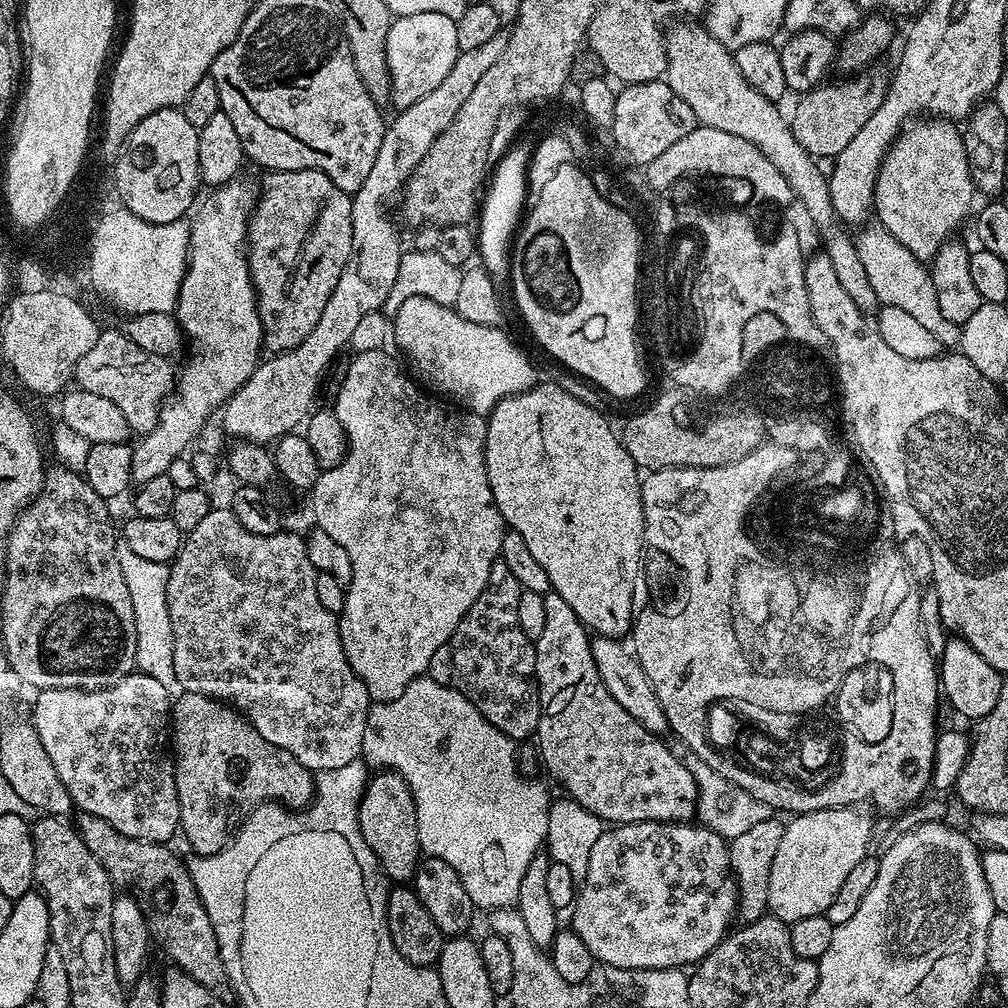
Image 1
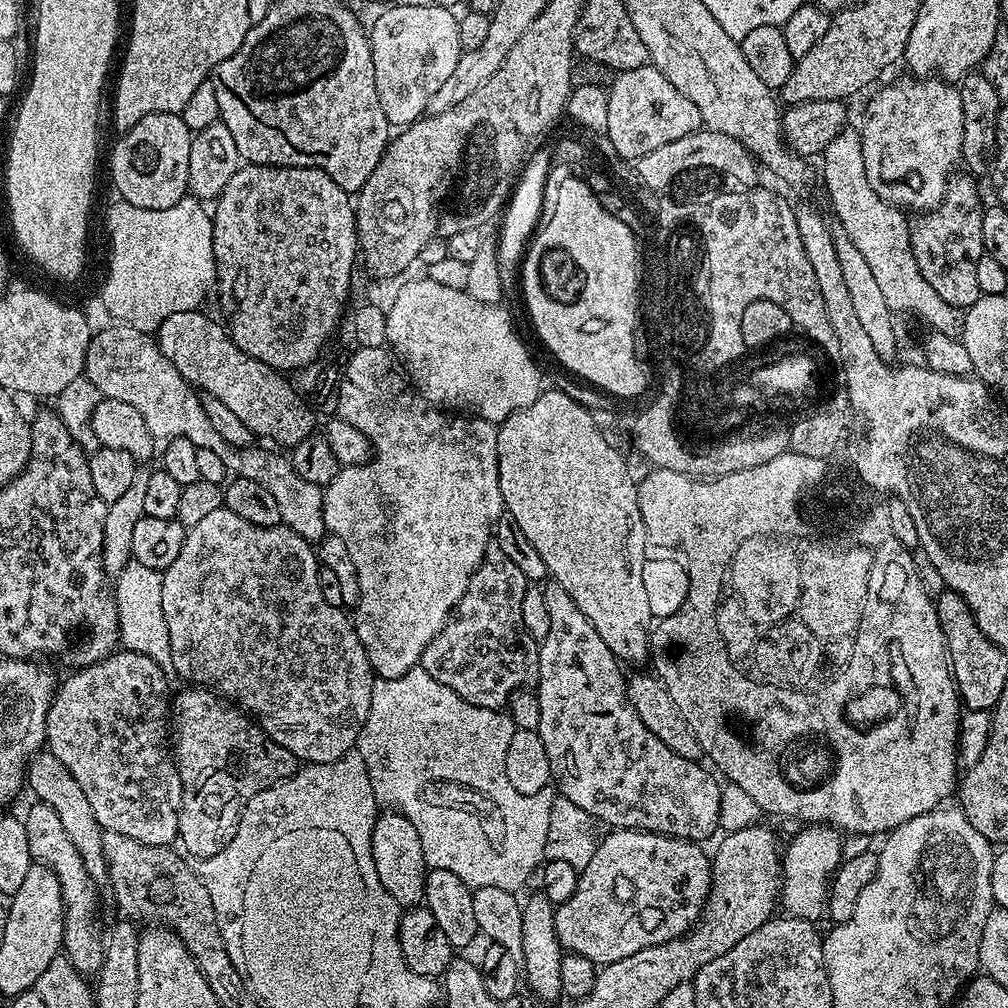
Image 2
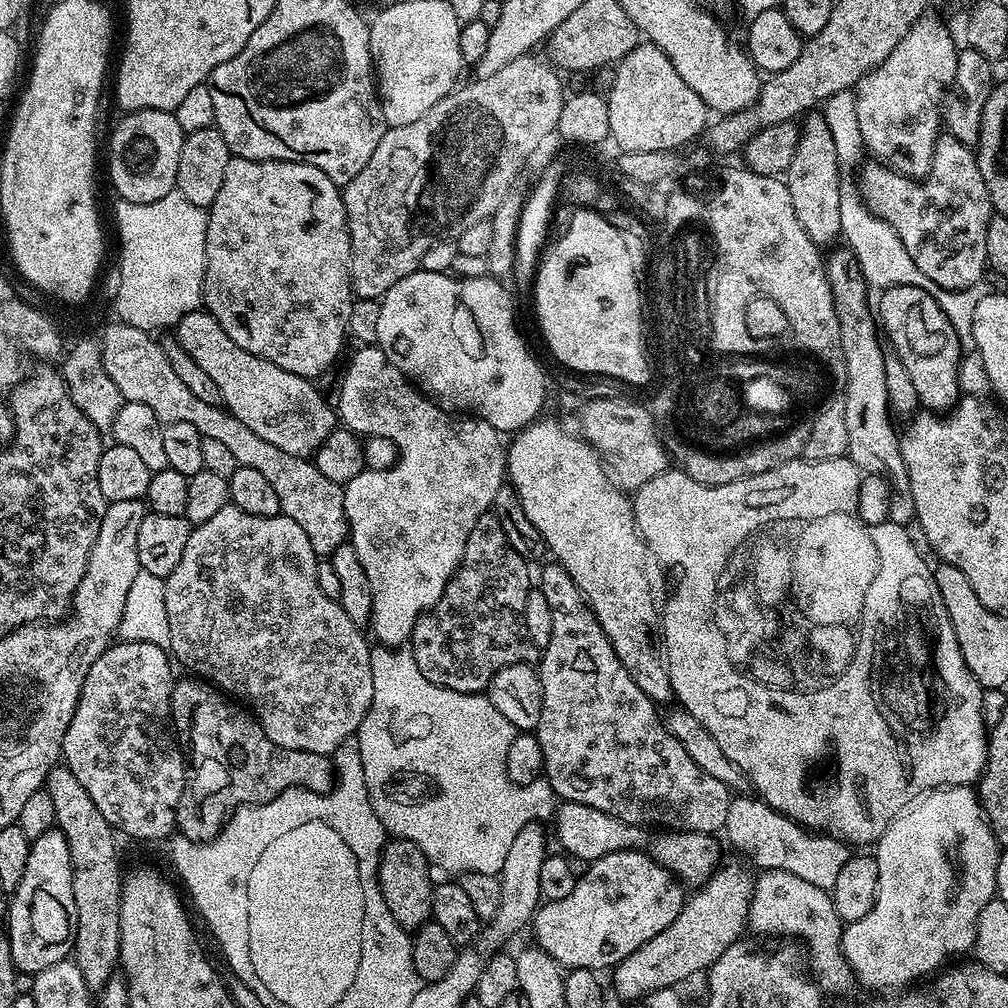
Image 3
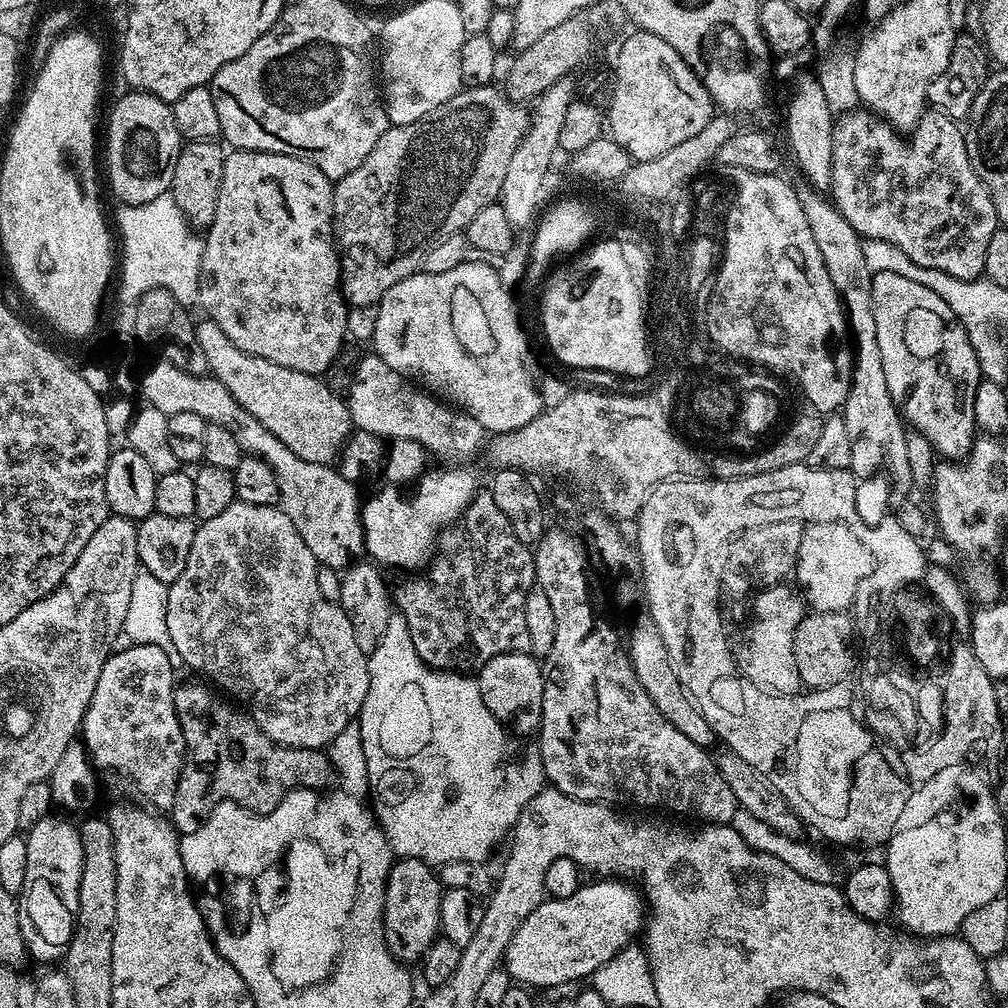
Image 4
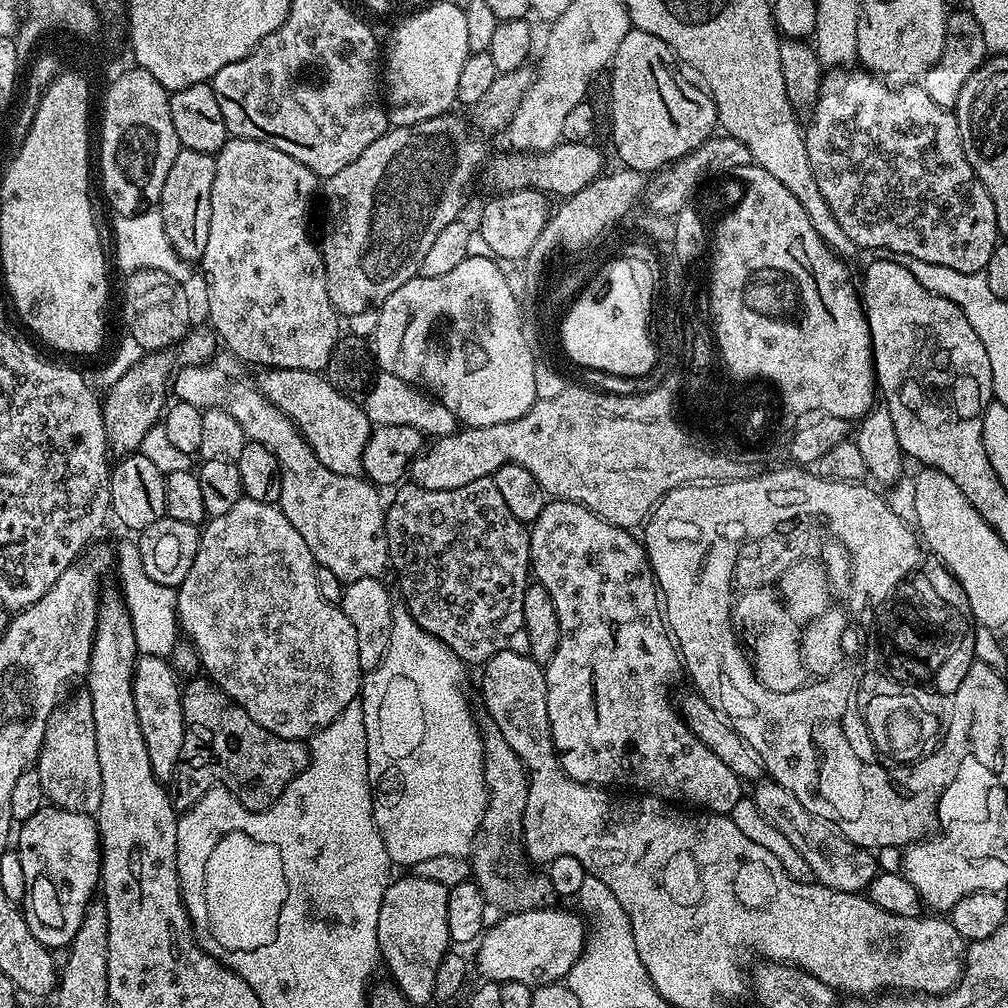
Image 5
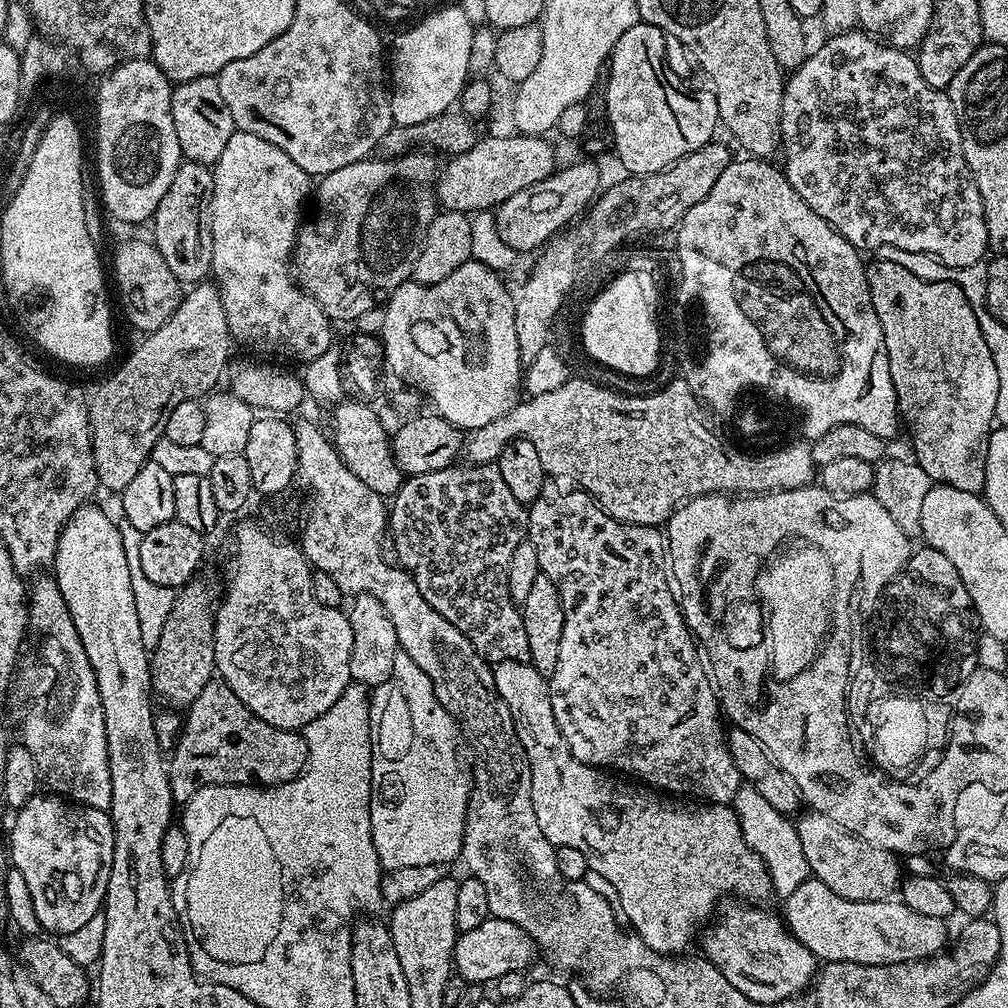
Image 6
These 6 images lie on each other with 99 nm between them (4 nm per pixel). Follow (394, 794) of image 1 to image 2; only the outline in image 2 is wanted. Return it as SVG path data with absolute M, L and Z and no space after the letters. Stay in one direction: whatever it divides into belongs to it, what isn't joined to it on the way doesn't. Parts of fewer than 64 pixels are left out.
M391 810L377 815L372 831L372 857L374 870L378 870L378 878L382 878L382 886L386 886L390 898L394 898L401 909L423 905L424 887L430 869L422 854L422 838L418 838L418 830L414 830L410 818Z

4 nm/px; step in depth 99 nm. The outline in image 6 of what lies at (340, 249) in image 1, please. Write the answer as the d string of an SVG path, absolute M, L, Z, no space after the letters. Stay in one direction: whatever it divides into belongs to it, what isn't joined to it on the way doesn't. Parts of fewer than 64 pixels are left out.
M235 131L226 150L212 168L214 190L212 191L212 270L211 279L220 290L222 306L226 310L228 334L233 341L253 348L253 353L264 358L280 358L309 362L333 347L332 328L324 307L309 296L299 283L294 282L290 267L292 249L296 247L296 234L301 227L300 207L310 196L310 178L286 154L278 150L274 142L258 138L258 134Z

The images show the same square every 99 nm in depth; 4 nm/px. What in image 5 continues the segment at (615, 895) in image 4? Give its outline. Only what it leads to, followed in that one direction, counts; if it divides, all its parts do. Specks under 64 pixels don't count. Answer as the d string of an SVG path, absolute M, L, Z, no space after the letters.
M525 908L523 912L501 915L496 925L489 927L478 941L474 964L480 967L483 979L499 985L522 982L533 986L563 981L570 966L584 953L586 926L583 915L575 916L564 908Z

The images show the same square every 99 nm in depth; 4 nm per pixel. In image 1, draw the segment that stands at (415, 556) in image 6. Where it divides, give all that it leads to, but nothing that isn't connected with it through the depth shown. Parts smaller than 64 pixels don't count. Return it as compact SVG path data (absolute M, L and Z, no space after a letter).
M498 562L490 570L490 578L488 585L482 590L482 594L478 594L478 598L474 602L474 606L470 606L470 610L462 618L462 622L458 622L458 626L454 630L454 634L450 634L450 638L442 646L438 646L438 650L434 654L434 658L430 662L427 675L439 682L442 686L450 686L454 690L458 690L462 695L470 701L502 734L506 734L509 739L515 742L521 742L527 738L535 737L536 727L540 721L540 689L536 687L536 646L533 640L526 638L526 634L522 634L522 626L518 626L518 598L521 594L521 586L518 578L514 578L514 574L510 574L510 570L502 562Z

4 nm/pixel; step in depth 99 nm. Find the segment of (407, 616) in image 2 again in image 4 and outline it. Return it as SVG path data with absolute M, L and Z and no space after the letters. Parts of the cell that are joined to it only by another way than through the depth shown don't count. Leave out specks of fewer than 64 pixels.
M375 354L361 355L356 365L356 371L352 374L352 384L346 393L346 401L351 423L361 432L369 432L381 438L394 440L413 440L418 442L433 457L441 456L444 460L456 464L453 468L436 468L425 471L419 480L415 481L412 493L407 496L407 491L396 486L384 486L381 492L376 492L372 497L363 501L360 509L360 521L364 527L363 551L369 552L371 559L377 565L388 568L420 568L431 561L438 548L438 541L442 533L449 526L456 523L471 502L472 497L478 491L476 476L468 468L462 465L475 454L483 449L486 444L486 433L477 420L470 418L447 403L441 402L435 395L421 390L407 376L403 376L398 370L386 366L382 358Z

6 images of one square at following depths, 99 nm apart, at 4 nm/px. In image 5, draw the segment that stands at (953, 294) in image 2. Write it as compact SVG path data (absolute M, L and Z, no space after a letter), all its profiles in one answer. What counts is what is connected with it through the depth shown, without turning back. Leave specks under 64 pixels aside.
M836 66L823 73L820 81L820 93L818 94L815 104L813 104L810 109L810 115L812 115L812 125L810 125L809 128L807 125L807 127L803 129L803 134L804 141L806 142L806 154L810 158L810 170L814 170L814 182L818 182L818 190L822 192L822 198L826 198L826 206L830 206L830 214L834 214L834 218L838 218L838 226L842 226L842 234L846 234L846 238L850 238L850 242L854 242L857 249L885 248L885 250L888 251L885 253L899 254L900 256L913 256L922 262L934 262L938 266L950 266L950 270L962 270L962 274L983 272L984 267L990 262L990 254L994 254L994 250L998 243L998 229L996 226L996 215L994 214L994 202L990 202L990 194L986 194L986 186L982 186L982 182L974 174L970 162L966 162L966 154L962 150L962 138L960 137L960 131L958 130L955 111L938 106L938 102L934 102L934 98L930 98L930 94L926 94L926 90L919 83L913 82L895 88L891 84L884 83L879 76L867 70L861 70L859 67Z

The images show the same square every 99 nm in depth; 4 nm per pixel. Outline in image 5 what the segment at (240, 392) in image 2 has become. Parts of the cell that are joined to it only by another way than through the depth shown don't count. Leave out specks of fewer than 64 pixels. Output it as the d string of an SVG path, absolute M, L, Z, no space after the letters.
M269 368L261 373L258 381L260 392L295 422L304 441L314 450L318 462L322 462L326 470L334 470L334 474L360 476L366 442L374 427L363 405L352 401L355 399L347 393L339 392L318 372Z

